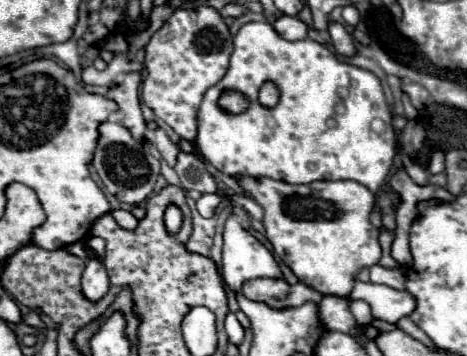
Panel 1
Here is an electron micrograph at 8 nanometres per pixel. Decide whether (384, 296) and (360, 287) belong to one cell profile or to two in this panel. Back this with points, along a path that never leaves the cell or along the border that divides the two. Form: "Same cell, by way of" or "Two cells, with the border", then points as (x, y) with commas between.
Same cell, by way of (372, 294)

